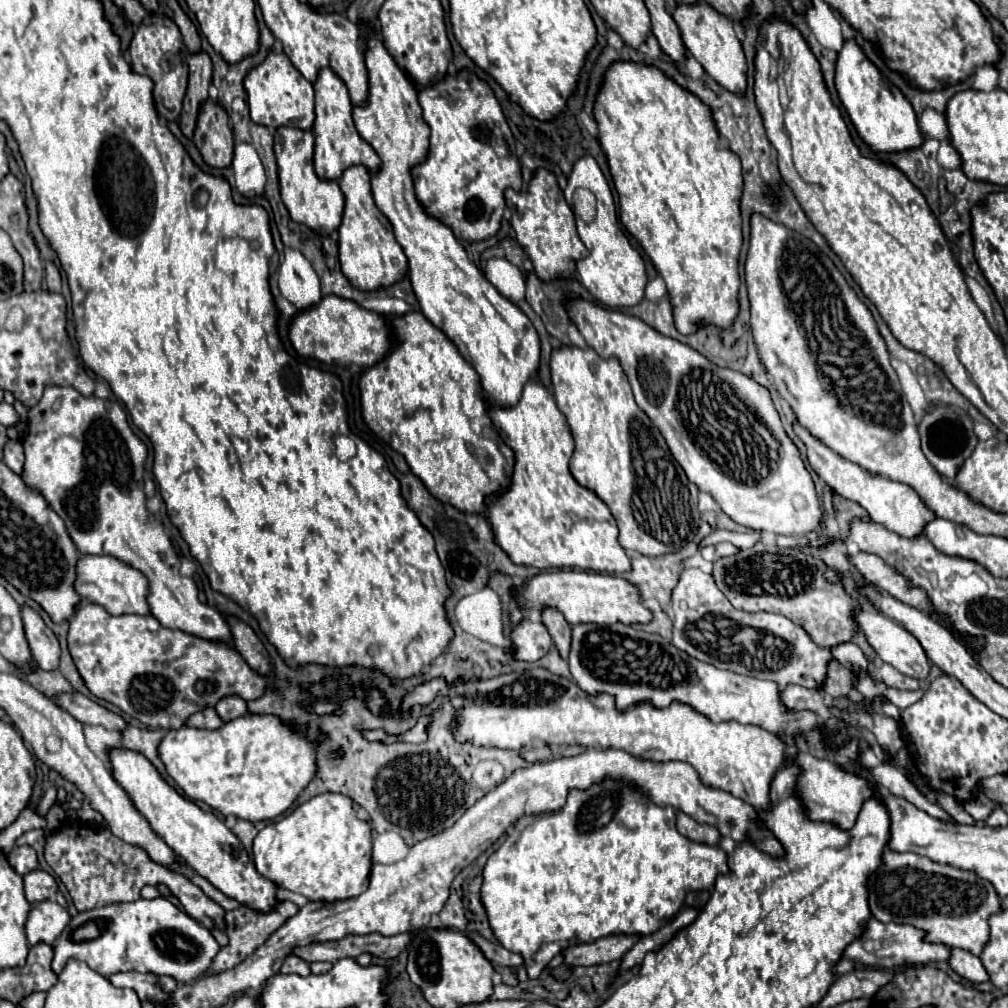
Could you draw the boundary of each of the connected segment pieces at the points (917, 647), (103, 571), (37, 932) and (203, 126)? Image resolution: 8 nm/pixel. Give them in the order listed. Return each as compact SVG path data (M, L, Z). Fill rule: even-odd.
M858 610L856 622L858 622L858 628L866 634L866 638L872 644L872 648L876 650L876 654L884 662L892 664L898 672L902 672L906 676L912 676L912 678L918 678L918 680L928 678L930 668L932 668L930 658L926 656L926 652L924 652L922 644L918 642L918 638L912 636L910 632L906 632L906 628L902 628L898 622L882 616L882 614L874 612L874 610Z
M80 556L78 564L76 564L76 582L74 582L74 590L94 602L100 604L102 608L106 608L106 612L110 612L112 616L120 616L120 614L150 614L146 596L148 596L148 580L144 578L142 572L126 566L124 562L112 558L112 556Z
M38 902L32 906L28 922L26 922L26 938L34 946L38 942L52 944L66 924L70 922L70 914L66 908L62 908L58 902Z
M212 98L206 100L206 104L202 104L202 112L198 112L198 122L196 122L196 130L194 130L194 138L192 138L200 150L200 154L204 156L204 160L214 166L214 168L226 168L232 162L234 156L234 136L232 130L228 126L228 114L222 108L222 104L214 102Z

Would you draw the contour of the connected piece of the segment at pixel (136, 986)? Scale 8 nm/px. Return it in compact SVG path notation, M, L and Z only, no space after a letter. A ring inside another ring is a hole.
M118 972L110 976L110 982L120 988L132 988L140 1000L152 1000L154 1004L162 1004L168 996L160 990L158 978L154 974L140 972Z

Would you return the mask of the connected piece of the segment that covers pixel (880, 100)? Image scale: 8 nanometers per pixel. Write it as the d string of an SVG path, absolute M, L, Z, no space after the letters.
M854 40L844 42L844 48L838 54L836 90L858 136L872 152L906 152L906 148L918 148L918 144L922 144L924 134L918 128L910 102L880 74Z

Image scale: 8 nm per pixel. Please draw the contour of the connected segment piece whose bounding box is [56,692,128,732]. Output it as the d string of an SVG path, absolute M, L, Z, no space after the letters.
M80 692L60 694L56 698L56 704L62 706L64 710L68 710L82 724L100 724L100 726L104 726L106 730L112 730L112 732L122 732L122 728L128 726L122 716L106 710L104 706L96 704L94 700L86 698Z

